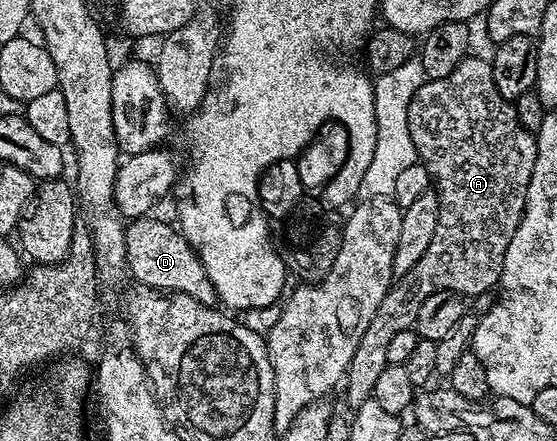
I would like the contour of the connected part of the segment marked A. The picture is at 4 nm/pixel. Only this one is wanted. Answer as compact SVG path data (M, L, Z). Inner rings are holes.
M466 58L460 62L458 69L454 69L454 73L424 82L410 101L408 124L419 162L428 168L428 174L434 180L434 190L440 202L438 229L434 229L434 241L430 241L430 249L422 253L422 261L399 276L386 297L382 297L382 305L378 305L378 313L374 313L374 321L366 325L366 333L362 333L362 341L358 341L354 357L350 357L342 392L352 409L372 398L374 384L378 382L382 369L389 365L386 349L390 340L398 333L415 328L418 309L422 309L422 301L426 301L426 297L439 291L454 291L458 295L471 297L499 284L506 249L510 245L510 237L514 237L522 221L530 177L534 173L535 134L520 124L515 106L504 99L502 93L498 93L492 64L487 58Z

